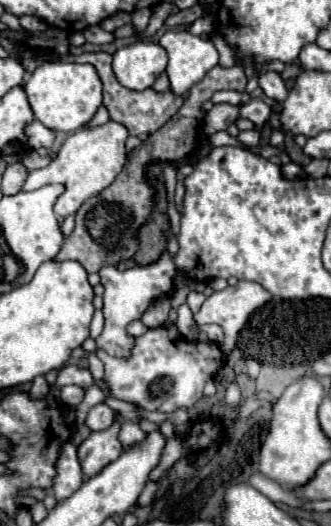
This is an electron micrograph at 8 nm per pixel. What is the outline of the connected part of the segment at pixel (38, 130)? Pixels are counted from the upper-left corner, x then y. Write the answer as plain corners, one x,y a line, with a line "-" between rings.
35,120
35,122
31,122
29,124
29,128
25,128
25,132
27,132
27,136
29,136
29,148
33,148
33,150
37,150
37,148
51,148
53,144
55,144
55,132
53,130
49,130
49,128
45,128
39,120

